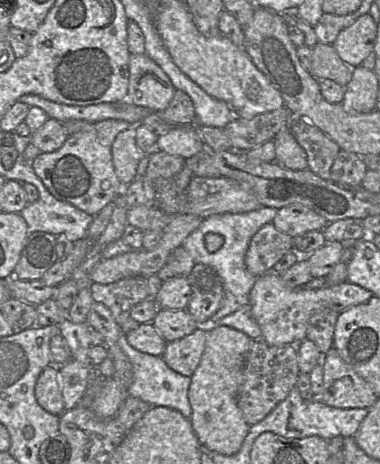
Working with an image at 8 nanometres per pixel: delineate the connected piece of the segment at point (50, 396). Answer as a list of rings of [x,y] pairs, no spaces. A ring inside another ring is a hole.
[[[49,365],[41,371],[34,393],[38,404],[47,412],[61,415],[66,410],[61,394],[59,369],[56,365]]]

